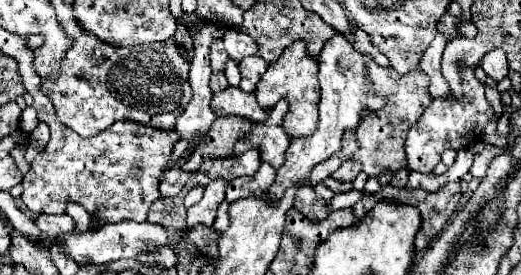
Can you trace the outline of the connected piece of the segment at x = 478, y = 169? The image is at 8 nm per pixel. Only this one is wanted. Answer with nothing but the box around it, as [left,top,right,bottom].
[471,144,505,178]

